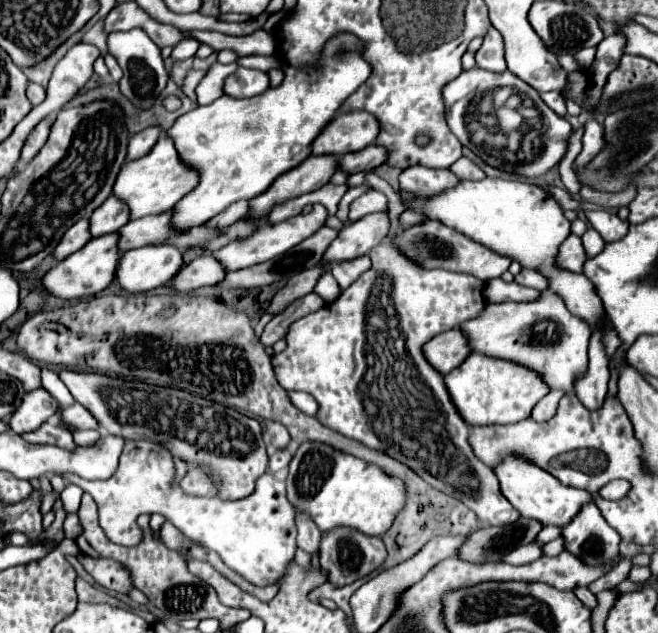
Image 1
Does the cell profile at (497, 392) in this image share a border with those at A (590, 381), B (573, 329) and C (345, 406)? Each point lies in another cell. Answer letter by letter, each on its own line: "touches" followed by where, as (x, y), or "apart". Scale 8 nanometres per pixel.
A: apart
B: touches (517, 364)
C: touches (453, 403)

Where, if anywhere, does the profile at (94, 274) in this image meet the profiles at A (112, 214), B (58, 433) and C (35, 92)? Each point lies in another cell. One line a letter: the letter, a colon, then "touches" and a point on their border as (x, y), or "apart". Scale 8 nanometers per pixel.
A: touches (103, 234)
B: apart
C: apart

